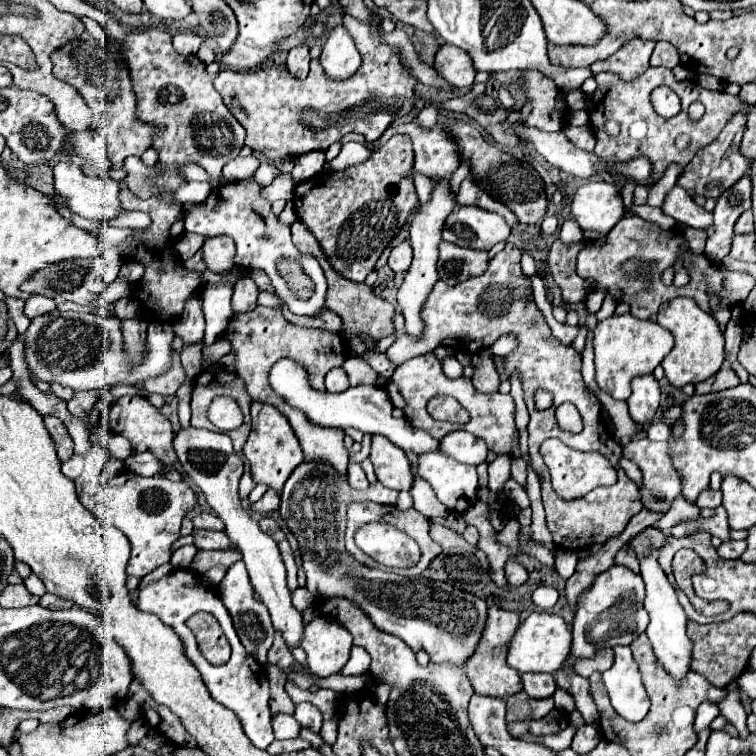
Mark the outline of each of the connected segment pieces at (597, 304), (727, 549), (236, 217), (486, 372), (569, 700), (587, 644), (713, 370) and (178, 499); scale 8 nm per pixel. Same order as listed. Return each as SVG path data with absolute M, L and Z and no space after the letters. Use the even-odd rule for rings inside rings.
M596 289L594 293L590 293L588 297L586 297L586 313L588 315L596 315L598 311L600 311L600 307L602 307L602 301L604 301L604 289Z
M726 541L718 547L718 555L722 559L738 559L746 551L746 541Z
M234 181L228 185L220 185L216 189L212 189L212 193L208 195L206 201L196 203L196 205L188 205L184 211L184 223L186 223L186 231L192 233L200 233L202 237L214 237L214 235L226 235L232 237L236 243L236 257L234 263L242 269L262 269L266 271L266 275L270 277L276 293L288 303L290 311L296 315L318 315L320 311L324 311L324 295L326 295L326 277L318 265L318 261L314 261L310 255L300 255L290 239L290 227L280 225L276 215L270 211L270 203L266 199L260 197L260 185L258 183L250 183L250 181ZM282 259L290 259L300 263L302 273L306 277L312 279L314 283L314 293L308 301L302 301L296 297L296 293L288 287L288 283L284 281L284 277L278 271L278 261Z
M482 349L472 355L472 367L474 367L474 377L472 383L480 393L496 393L500 385L500 377L494 364L492 349Z
M558 687L556 689L556 693L552 695L552 699L554 699L554 703L556 703L556 709L560 709L560 711L564 711L564 713L572 713L574 711L574 697L570 695L570 691L566 691L566 689L562 689L562 687Z
M614 565L608 571L602 571L594 577L594 583L578 595L574 625L572 625L572 645L570 655L564 665L564 673L574 673L574 663L578 659L590 659L602 647L630 645L634 637L642 635L650 623L648 611L642 605L644 583L642 577L632 573L628 567Z
M676 297L664 303L656 315L656 321L674 335L674 347L662 361L666 371L666 379L672 387L682 389L684 385L700 383L712 375L716 375L724 361L724 335L716 323L716 319L704 313L694 299L690 297Z
M122 471L108 483L86 483L80 501L98 521L114 525L128 537L132 555L126 573L142 579L162 563L170 561L170 547L180 537L180 523L196 505L196 495L184 481L174 483L166 477L140 477L132 471Z

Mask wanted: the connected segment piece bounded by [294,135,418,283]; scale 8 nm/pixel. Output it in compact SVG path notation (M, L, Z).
M394 135L364 163L342 173L318 173L296 185L294 211L320 243L336 273L362 283L374 271L386 245L400 233L406 219L418 207L414 189L414 149L408 135Z

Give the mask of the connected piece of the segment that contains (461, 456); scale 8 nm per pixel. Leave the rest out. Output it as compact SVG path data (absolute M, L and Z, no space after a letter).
M460 429L460 431L448 433L440 439L438 451L456 459L458 463L478 465L486 459L488 447L486 447L486 443L482 443L482 439L476 439L474 435Z

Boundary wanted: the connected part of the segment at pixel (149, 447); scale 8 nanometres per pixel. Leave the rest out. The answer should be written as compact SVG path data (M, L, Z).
M124 395L118 401L114 401L112 407L110 407L110 423L108 423L108 427L110 427L112 433L126 437L132 443L136 453L150 451L150 453L160 457L164 453L164 449L166 449L166 463L164 465L174 467L178 463L176 451L172 449L170 421L146 397L142 397L142 395Z

